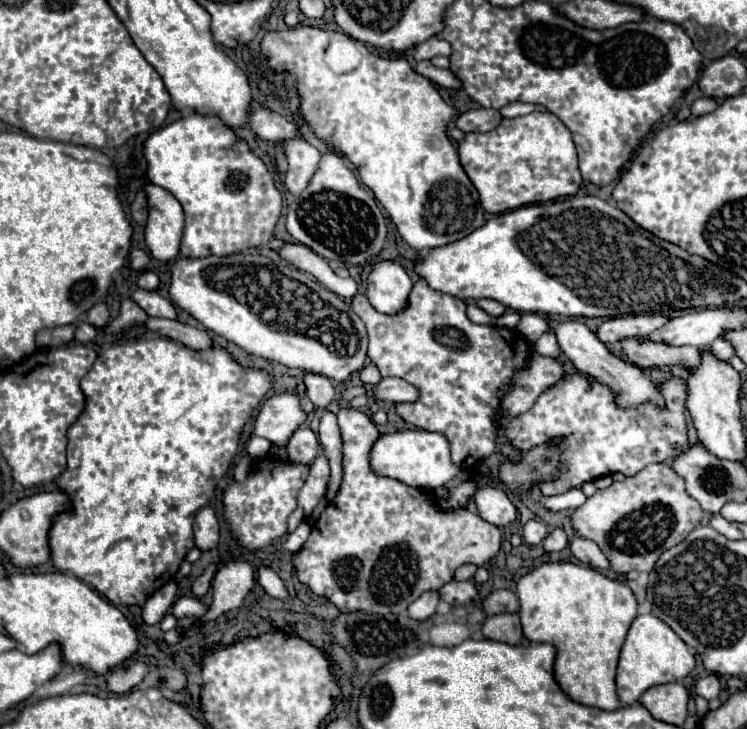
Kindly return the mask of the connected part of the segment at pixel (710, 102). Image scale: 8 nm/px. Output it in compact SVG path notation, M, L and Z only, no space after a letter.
M703 98L696 100L691 106L691 113L693 116L705 115L704 112L712 112L718 107L714 98Z

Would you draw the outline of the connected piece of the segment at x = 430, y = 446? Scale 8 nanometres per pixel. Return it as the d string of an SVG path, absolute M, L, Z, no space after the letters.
M399 431L393 435L381 435L371 451L371 469L379 475L399 479L411 487L419 489L435 489L439 485L447 485L459 471L451 461L451 449L449 441L441 433L431 431Z

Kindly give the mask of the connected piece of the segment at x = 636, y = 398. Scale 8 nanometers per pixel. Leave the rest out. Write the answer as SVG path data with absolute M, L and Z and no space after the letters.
M563 321L553 329L555 337L557 337L557 345L561 349L561 353L575 365L577 371L587 373L593 379L599 379L601 383L609 385L613 391L617 391L617 403L621 407L633 407L639 405L641 401L655 401L657 405L663 405L663 399L659 395L659 391L655 389L655 381L651 377L647 377L645 373L639 371L639 367L621 361L619 357L611 355L607 351L607 347L599 341L599 337L583 323L579 321Z

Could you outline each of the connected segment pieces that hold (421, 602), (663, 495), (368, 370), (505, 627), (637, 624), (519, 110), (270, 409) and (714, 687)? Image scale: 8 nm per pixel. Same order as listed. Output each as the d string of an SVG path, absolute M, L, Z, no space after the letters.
M427 591L407 607L409 617L411 619L427 619L435 613L437 603L439 603L439 593L437 591Z
M647 465L625 481L597 491L575 509L571 525L577 535L591 539L611 561L615 573L651 571L663 551L683 541L703 519L703 509L685 491L685 481L669 465Z
M367 365L367 367L363 367L363 369L361 369L359 379L361 379L365 385L373 387L373 385L377 385L377 383L381 381L381 373L377 371L377 367L375 367L375 365Z
M499 613L495 617L487 617L481 631L483 631L483 637L501 641L507 645L519 645L523 639L517 613Z
M637 615L631 623L627 639L621 649L619 667L617 667L617 695L621 705L633 705L639 697L655 685L675 683L685 679L695 669L695 655L685 645L685 641L659 617L655 615Z
M516 102L502 108L500 110L500 113L504 118L515 118L518 116L529 114L535 110L539 110L543 112L548 111L543 106L539 106L539 105L535 106L529 103Z
M281 393L265 399L255 417L255 435L269 439L273 445L287 445L291 435L307 421L307 413L293 393Z
M707 675L707 677L699 679L699 681L695 683L695 693L701 695L703 699L707 699L707 701L719 697L719 693L721 693L721 685L719 685L717 675Z

